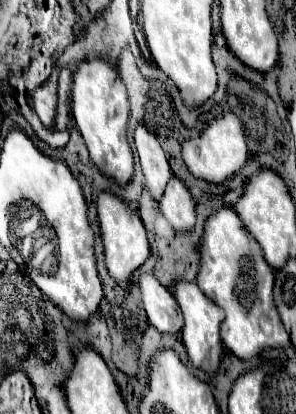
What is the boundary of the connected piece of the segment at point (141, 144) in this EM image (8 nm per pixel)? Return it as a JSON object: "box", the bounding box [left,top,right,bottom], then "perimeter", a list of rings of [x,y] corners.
{"box":[133,126,173,200],"perimeter":[[[145,126],[135,128],[133,142],[135,142],[137,154],[139,154],[139,164],[141,164],[141,170],[145,176],[145,186],[151,192],[151,196],[155,200],[159,200],[163,196],[163,190],[165,190],[169,178],[173,176],[167,156],[161,150],[155,134],[149,134]]]}

